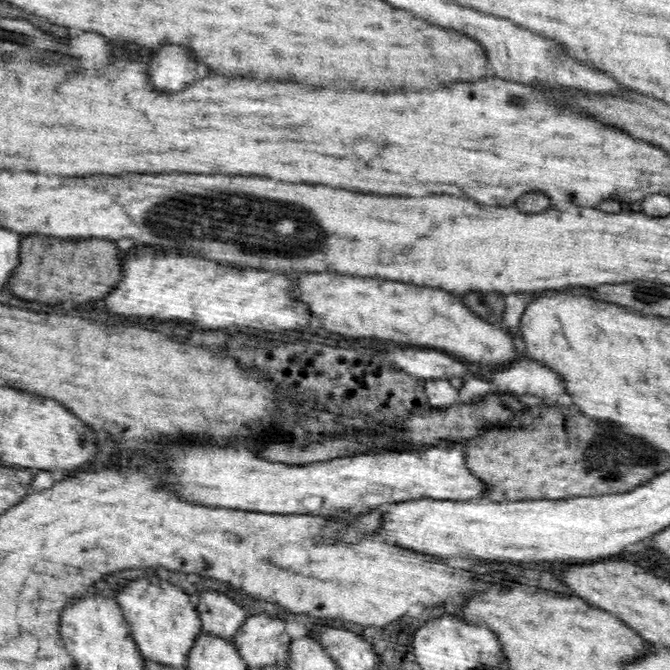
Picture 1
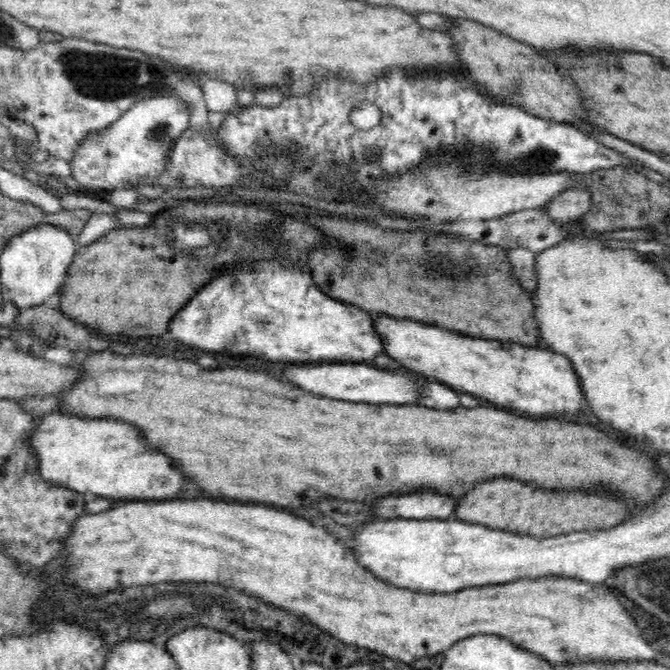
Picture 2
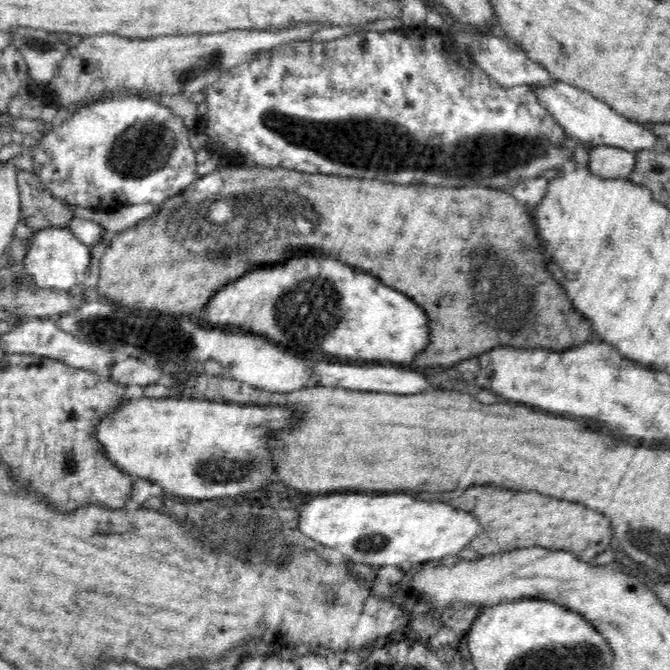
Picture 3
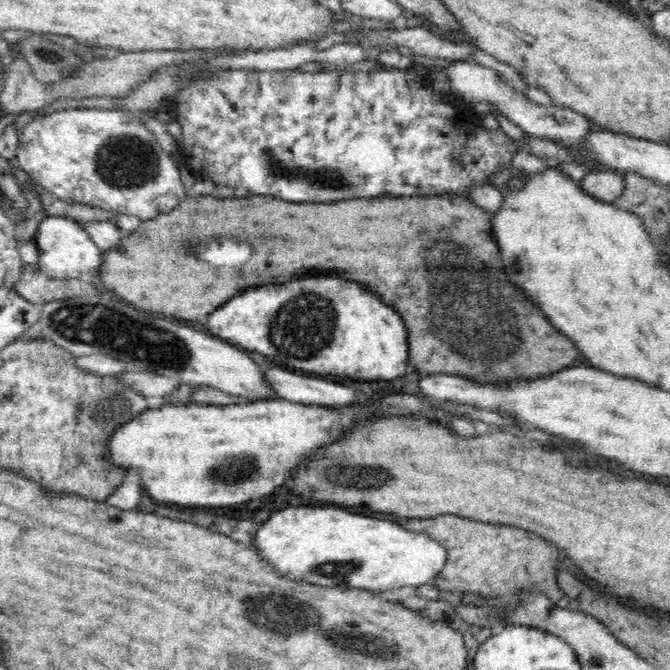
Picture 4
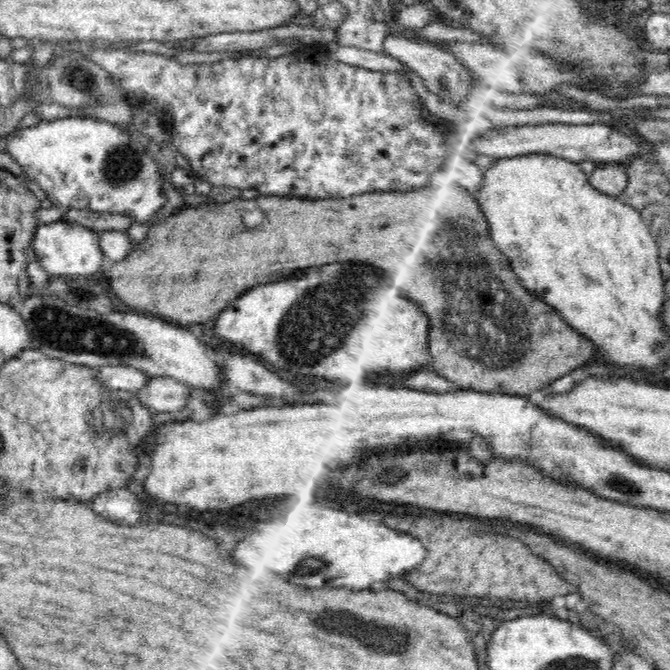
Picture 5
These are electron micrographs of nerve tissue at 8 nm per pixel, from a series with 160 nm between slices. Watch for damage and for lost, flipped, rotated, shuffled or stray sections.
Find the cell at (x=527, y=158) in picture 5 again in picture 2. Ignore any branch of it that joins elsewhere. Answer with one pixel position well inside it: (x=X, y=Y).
(x=651, y=364)

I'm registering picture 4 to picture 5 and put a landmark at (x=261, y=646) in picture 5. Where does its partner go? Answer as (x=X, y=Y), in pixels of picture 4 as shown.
(x=253, y=652)

